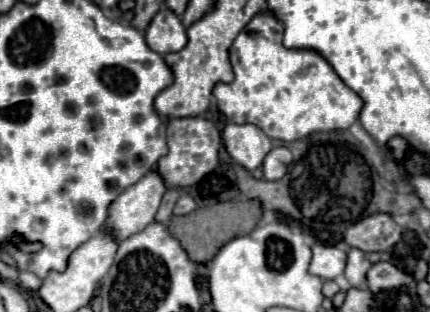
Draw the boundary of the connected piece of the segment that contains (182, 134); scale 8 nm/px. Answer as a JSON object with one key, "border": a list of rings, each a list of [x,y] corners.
{"border":[[[202,116],[172,118],[168,122],[166,140],[168,140],[168,154],[158,160],[158,174],[166,190],[192,188],[218,166],[218,150],[220,150],[222,138],[212,120],[202,118]]]}

